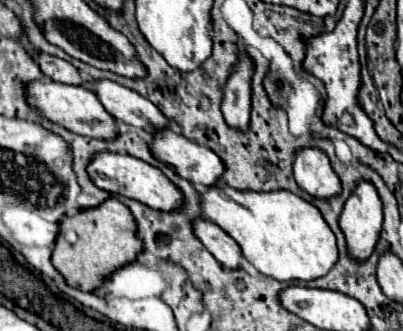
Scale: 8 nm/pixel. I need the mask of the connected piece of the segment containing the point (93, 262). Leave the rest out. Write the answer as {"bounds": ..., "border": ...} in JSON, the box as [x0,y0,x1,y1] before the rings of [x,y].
{"bounds":[52,198,142,292],"border":[[[108,198],[94,208],[80,210],[78,214],[60,220],[60,230],[52,252],[52,264],[64,276],[68,286],[92,292],[102,284],[108,274],[134,262],[140,252],[142,242],[136,236],[136,222],[132,212],[116,198]]]}

